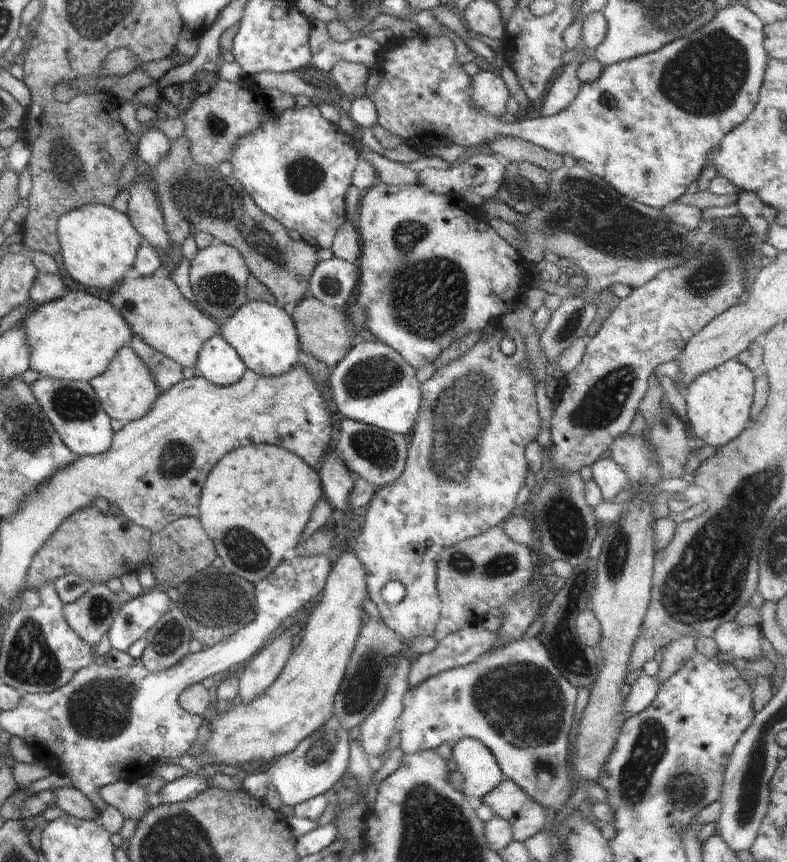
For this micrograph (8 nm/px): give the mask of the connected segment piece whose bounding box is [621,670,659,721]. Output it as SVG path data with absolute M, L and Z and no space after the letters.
M642 670L638 679L631 686L630 693L625 697L624 712L621 714L623 720L626 721L631 716L646 710L652 704L658 687L656 678L646 675Z

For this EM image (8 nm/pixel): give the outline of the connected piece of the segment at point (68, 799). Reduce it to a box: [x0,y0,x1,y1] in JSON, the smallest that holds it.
[56,787,99,821]

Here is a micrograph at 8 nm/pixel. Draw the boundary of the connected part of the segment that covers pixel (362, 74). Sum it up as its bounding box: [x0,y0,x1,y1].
[330,61,370,101]

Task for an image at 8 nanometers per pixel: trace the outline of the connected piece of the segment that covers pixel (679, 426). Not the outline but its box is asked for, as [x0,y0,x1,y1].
[639,373,690,479]

